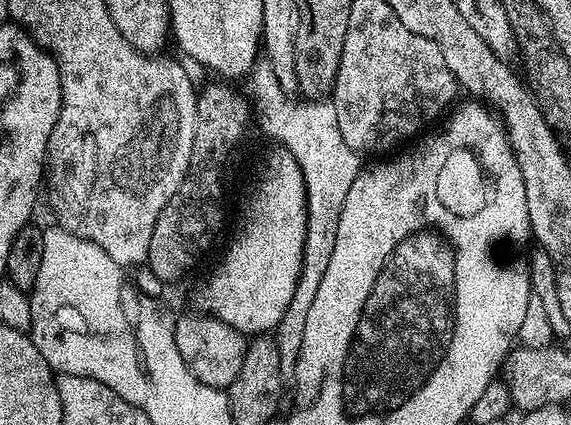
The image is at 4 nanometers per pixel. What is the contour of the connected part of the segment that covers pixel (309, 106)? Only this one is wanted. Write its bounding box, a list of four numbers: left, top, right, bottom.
[249,57,361,381]

